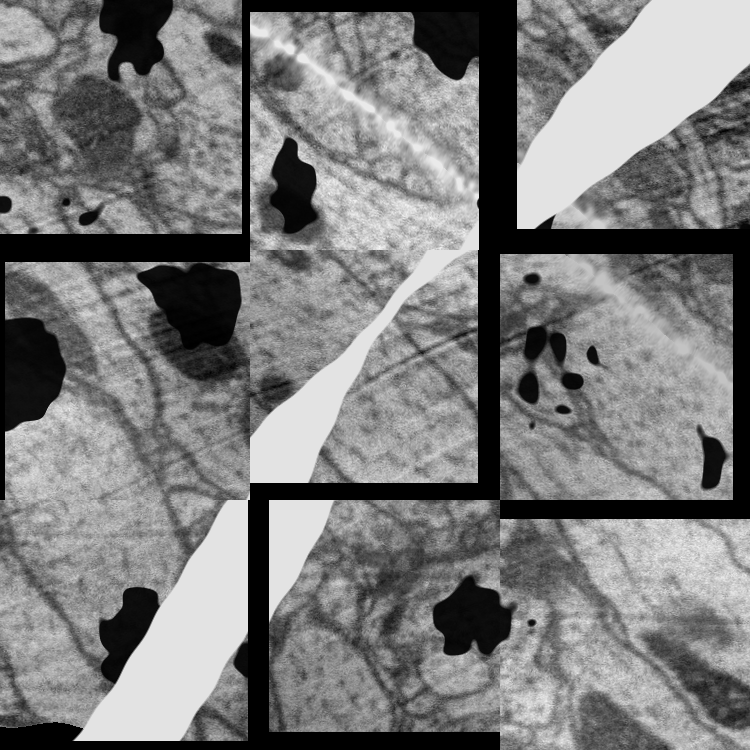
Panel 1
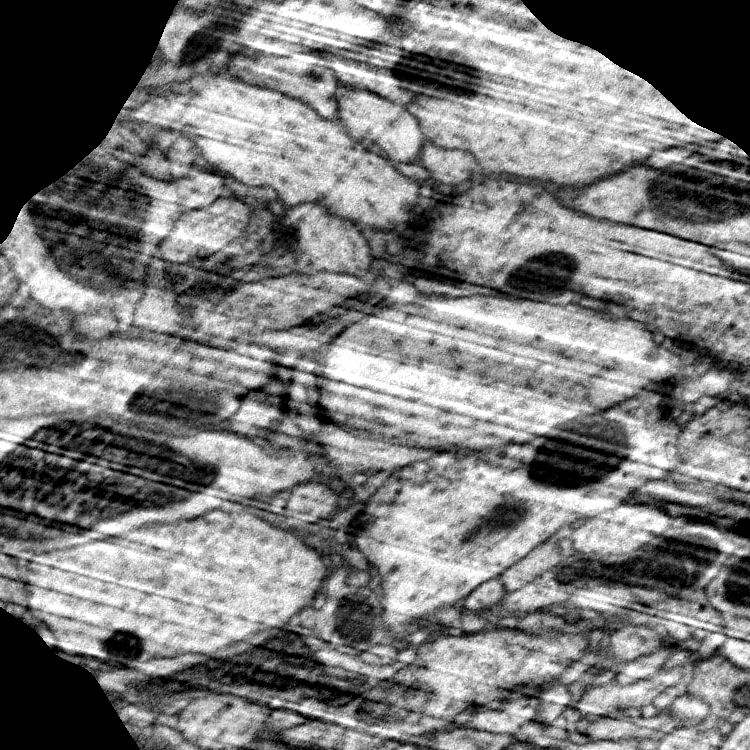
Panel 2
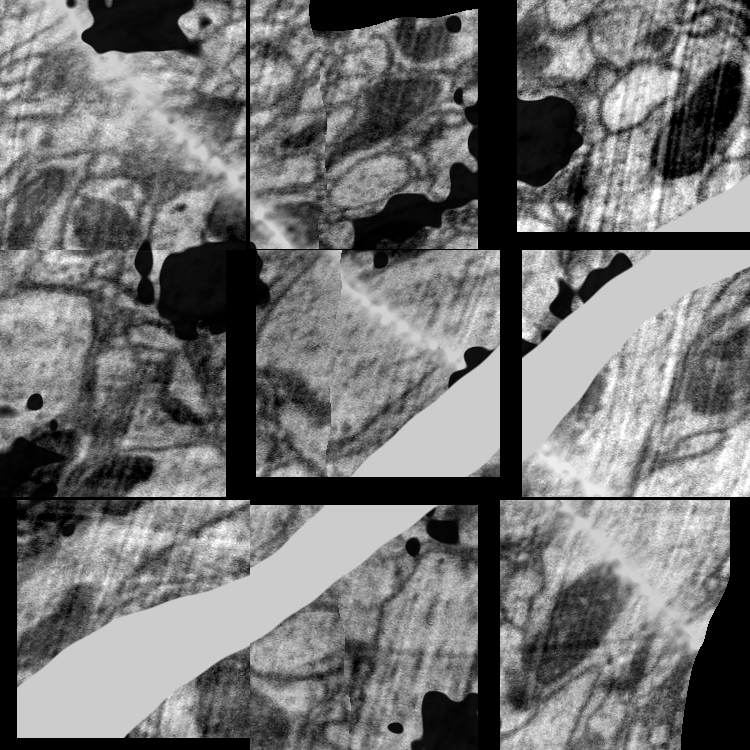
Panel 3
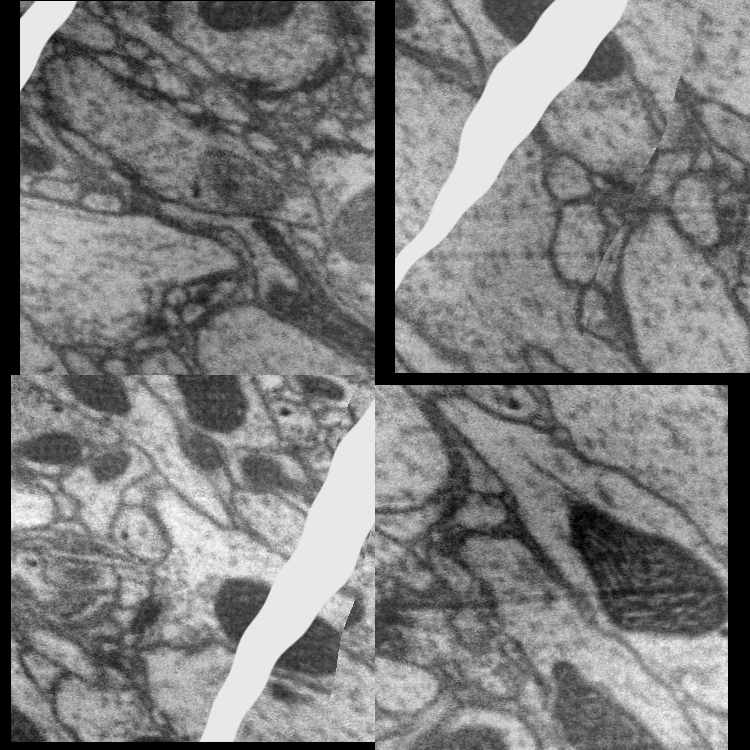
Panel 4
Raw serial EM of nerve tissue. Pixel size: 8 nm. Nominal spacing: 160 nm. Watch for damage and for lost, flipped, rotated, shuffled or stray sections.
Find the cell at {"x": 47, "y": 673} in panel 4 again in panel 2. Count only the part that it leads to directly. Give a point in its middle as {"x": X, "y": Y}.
{"x": 743, "y": 257}

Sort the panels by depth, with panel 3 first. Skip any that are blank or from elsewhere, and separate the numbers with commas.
3, 2, 4, 1

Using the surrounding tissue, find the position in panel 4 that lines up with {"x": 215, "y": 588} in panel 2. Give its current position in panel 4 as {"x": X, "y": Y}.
{"x": 636, "y": 405}

